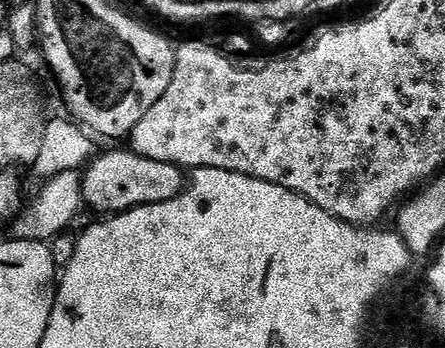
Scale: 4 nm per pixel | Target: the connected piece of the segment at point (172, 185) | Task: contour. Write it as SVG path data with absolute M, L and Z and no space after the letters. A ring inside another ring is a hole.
M126 147L101 153L85 166L82 173L82 200L87 210L95 209L98 215L126 213L141 205L164 203L182 193L184 173L179 166L141 157Z

